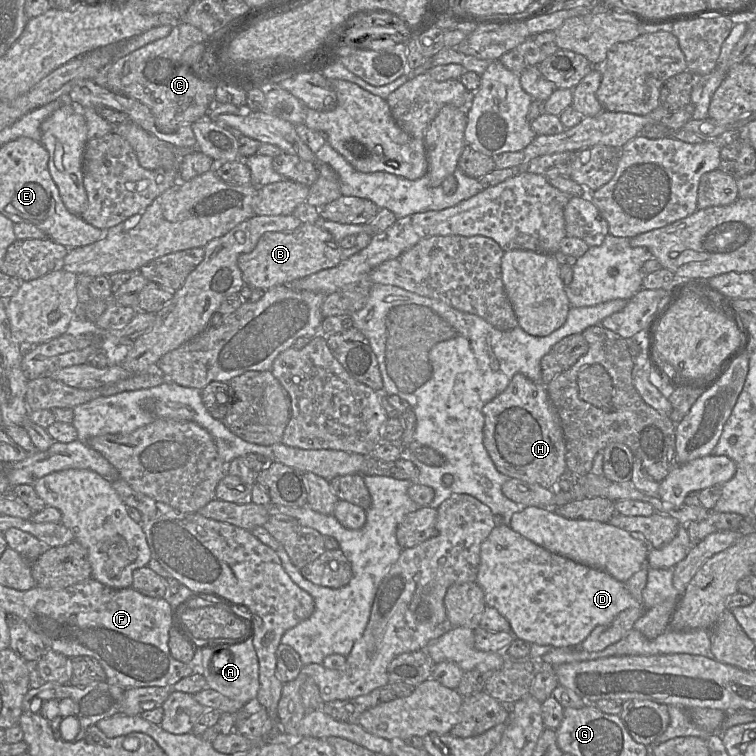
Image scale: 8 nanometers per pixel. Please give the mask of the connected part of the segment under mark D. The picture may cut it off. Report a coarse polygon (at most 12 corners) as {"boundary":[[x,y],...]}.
{"boundary":[[506,525],[476,582],[515,638],[579,647],[639,605]]}

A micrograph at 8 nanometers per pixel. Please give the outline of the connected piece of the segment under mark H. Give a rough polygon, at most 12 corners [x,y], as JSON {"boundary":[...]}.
{"boundary":[[517,373],[484,405],[510,478],[556,488],[566,443],[545,385]]}

